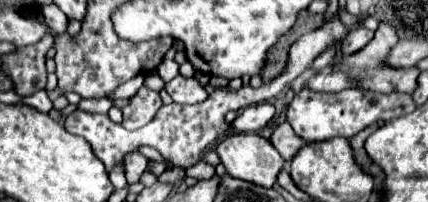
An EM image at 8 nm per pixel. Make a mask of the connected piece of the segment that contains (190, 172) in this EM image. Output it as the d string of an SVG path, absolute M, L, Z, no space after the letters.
M200 160L198 164L194 164L194 166L190 166L190 168L186 170L186 176L194 176L194 178L198 178L198 180L210 180L214 174L216 174L214 166L208 164L208 162L204 162L204 160Z

